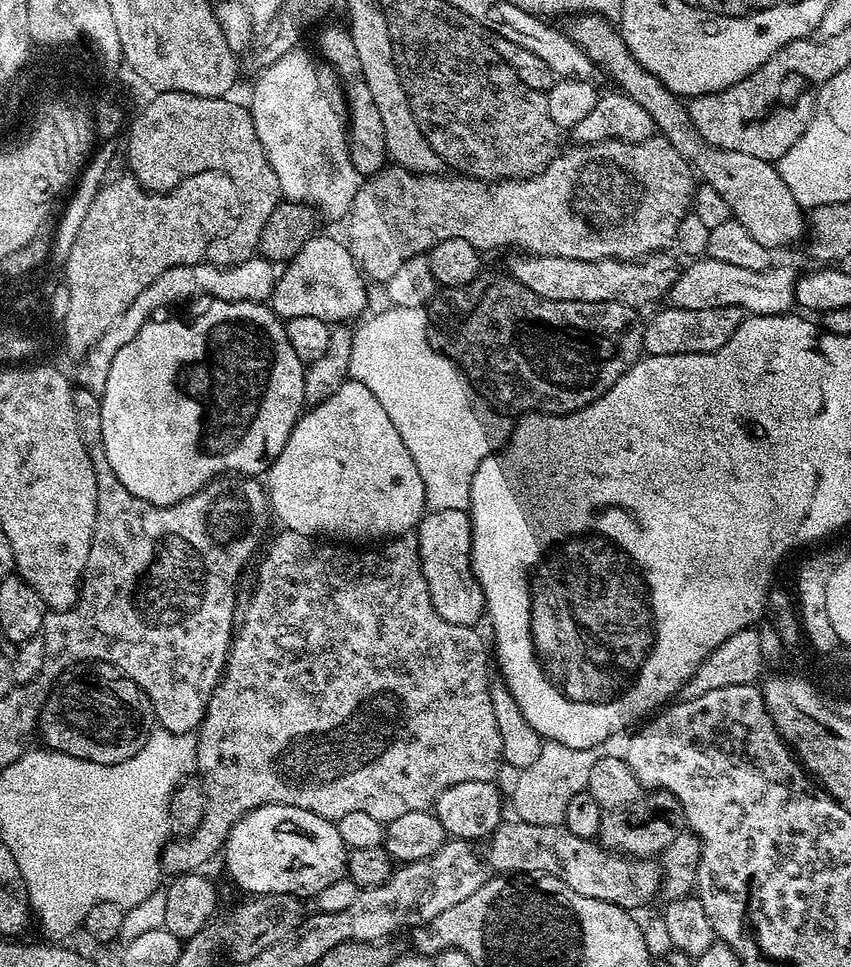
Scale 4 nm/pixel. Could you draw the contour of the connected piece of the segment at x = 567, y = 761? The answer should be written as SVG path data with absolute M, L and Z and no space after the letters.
M549 743L537 761L522 771L521 781L514 795L517 812L515 815L521 821L534 823L540 827L563 825L566 806L570 806L570 798L587 789L590 772L594 770L597 759L595 751L586 748L574 750L564 748L560 744Z

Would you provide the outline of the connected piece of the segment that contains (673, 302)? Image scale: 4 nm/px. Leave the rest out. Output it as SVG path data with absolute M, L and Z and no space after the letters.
M700 258L689 268L685 267L666 300L673 308L686 310L714 310L715 308L740 308L754 316L783 316L793 311L796 304L797 273L788 268L771 266L762 272L742 269L726 262Z

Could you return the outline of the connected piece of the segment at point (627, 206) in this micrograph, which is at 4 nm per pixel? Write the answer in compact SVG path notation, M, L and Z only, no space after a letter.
M659 134L652 135L646 141L643 141L641 144L628 144L626 141L620 140L604 140L600 144L586 144L583 146L574 146L572 147L570 152L564 153L564 151L557 155L556 159L549 164L548 168L545 172L541 174L541 176L536 176L533 180L502 180L499 182L492 182L492 183L484 183L478 180L470 180L467 178L453 178L451 175L444 176L445 174L417 174L414 172L407 172L405 168L401 168L399 166L385 166L381 168L381 170L376 173L376 175L367 177L361 183L360 189L356 191L354 194L354 202L350 206L350 210L348 211L348 215L346 217L346 225L348 224L348 238L346 238L346 245L349 254L355 260L356 267L359 269L361 273L369 281L377 280L380 286L384 286L387 284L390 278L393 278L394 274L397 273L399 269L406 263L409 263L412 258L415 256L423 256L425 254L430 253L433 248L438 246L440 243L446 242L448 239L464 239L466 242L470 244L470 246L476 248L477 250L484 250L484 248L520 248L516 250L523 250L525 253L528 254L535 254L537 256L557 256L558 258L566 259L566 260L643 260L645 256L651 256L653 254L660 254L663 253L665 250L671 249L673 245L677 243L677 232L679 230L679 226L681 221L685 219L689 215L691 206L692 206L692 198L696 195L696 189L698 187L698 180L697 177L694 175L694 169L691 163L688 163L683 158L681 158L677 152L674 150L674 147L664 139L663 136Z

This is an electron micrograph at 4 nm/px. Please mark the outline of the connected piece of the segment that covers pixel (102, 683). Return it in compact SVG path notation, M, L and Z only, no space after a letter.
M93 662L69 670L60 677L52 689L40 715L39 735L53 752L64 752L67 756L89 760L95 764L117 764L133 758L141 750L148 735L153 731L152 707L144 691L118 669L103 662Z

